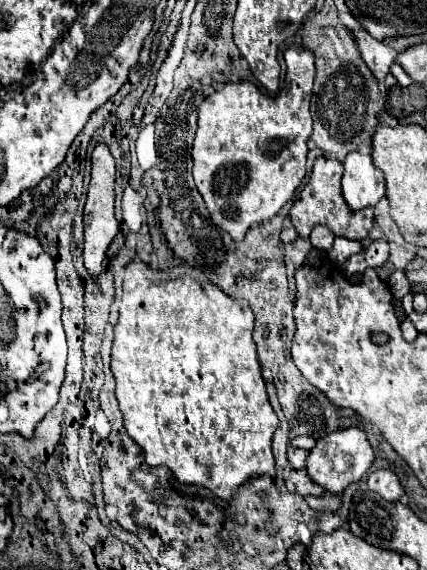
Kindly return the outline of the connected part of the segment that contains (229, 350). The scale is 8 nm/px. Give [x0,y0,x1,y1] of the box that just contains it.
[111,257,279,501]

